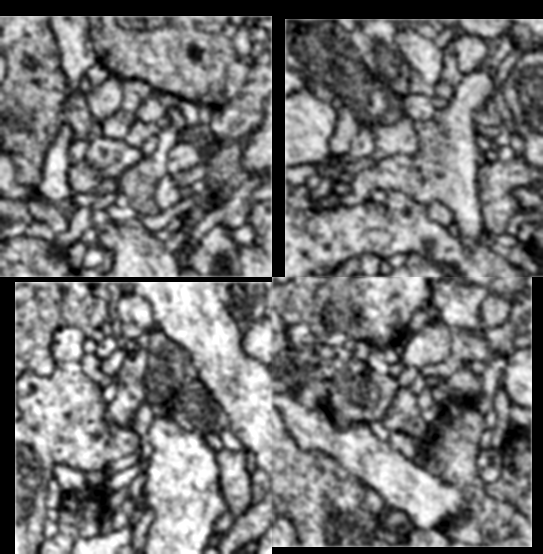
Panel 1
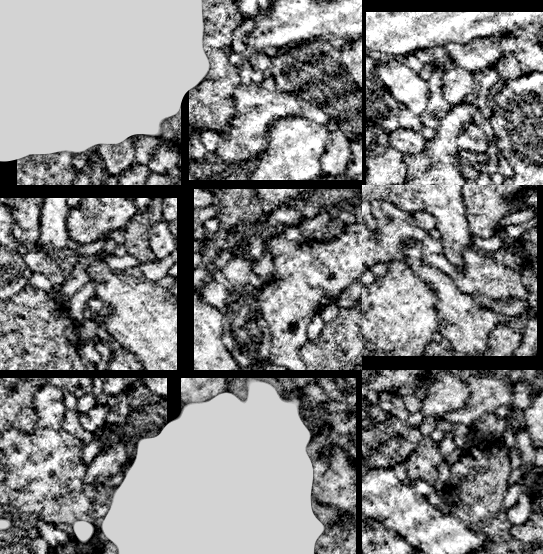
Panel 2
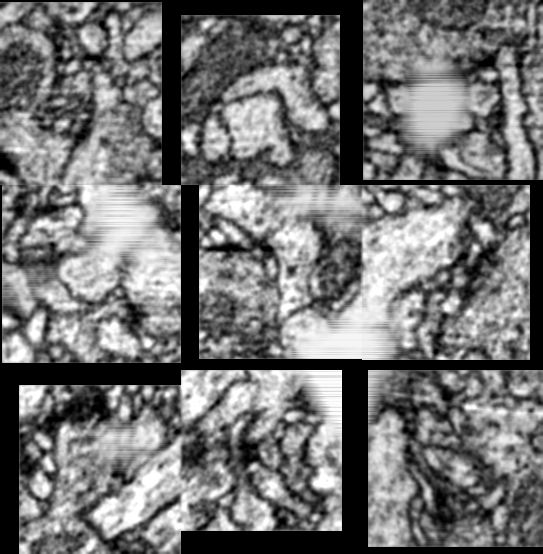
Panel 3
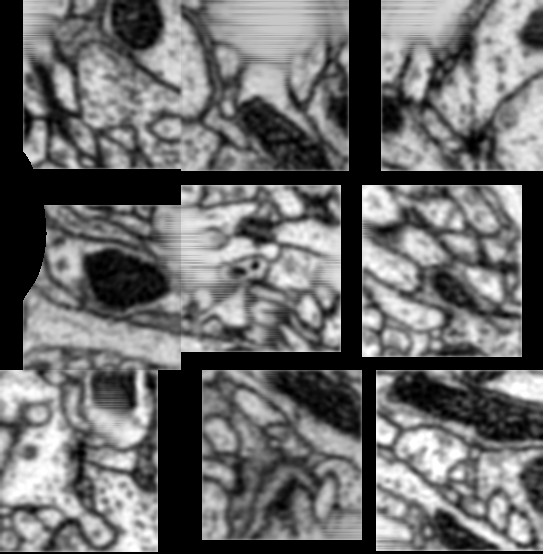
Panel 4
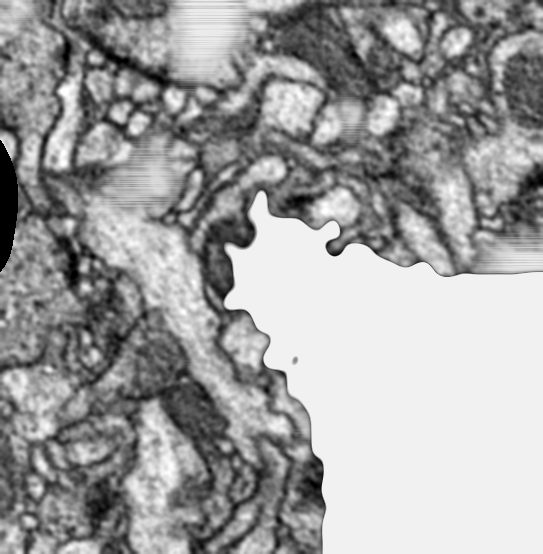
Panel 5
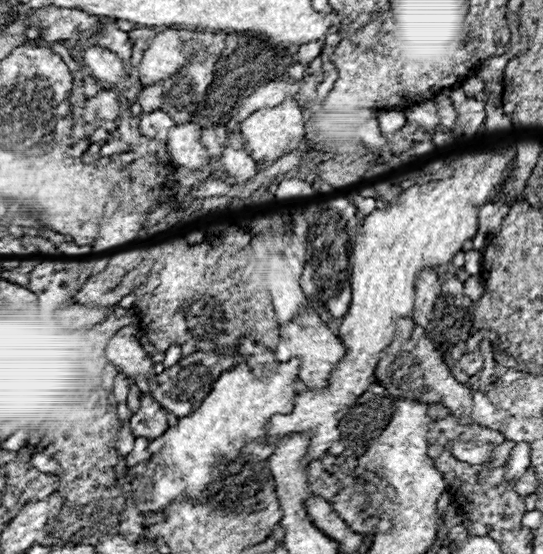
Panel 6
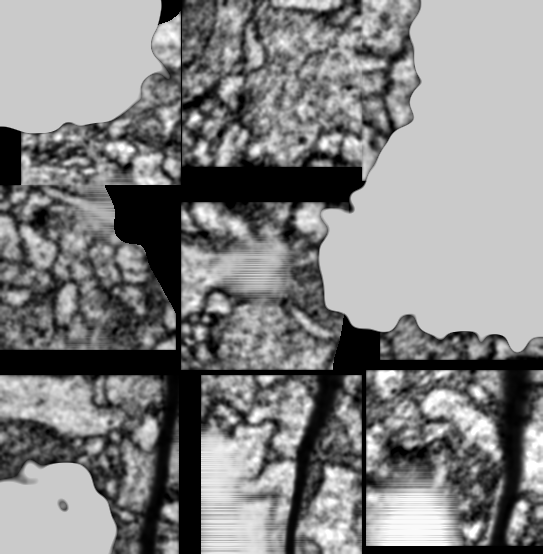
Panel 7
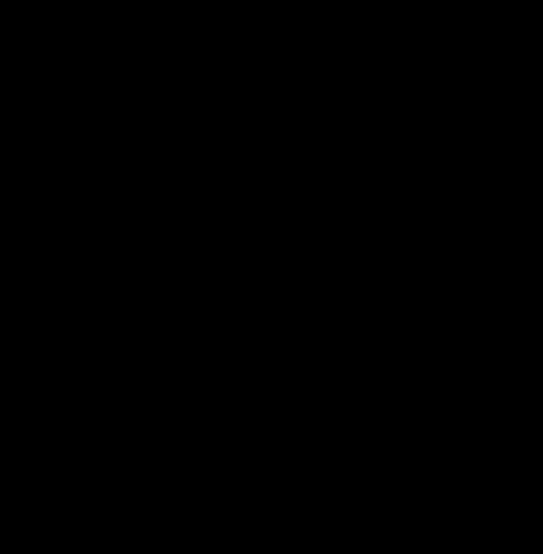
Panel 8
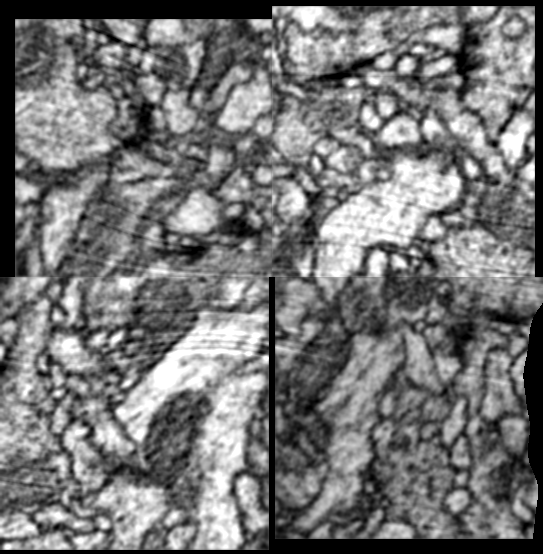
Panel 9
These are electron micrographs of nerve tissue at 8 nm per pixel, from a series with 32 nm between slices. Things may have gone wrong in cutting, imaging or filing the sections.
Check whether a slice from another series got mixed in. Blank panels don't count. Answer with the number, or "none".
4

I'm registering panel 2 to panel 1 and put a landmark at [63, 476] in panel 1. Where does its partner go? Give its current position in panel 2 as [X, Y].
[50, 534]

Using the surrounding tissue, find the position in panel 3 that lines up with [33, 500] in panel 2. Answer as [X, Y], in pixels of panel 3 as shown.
[507, 467]

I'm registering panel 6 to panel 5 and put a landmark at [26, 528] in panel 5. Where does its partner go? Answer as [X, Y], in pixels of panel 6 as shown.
[533, 526]

